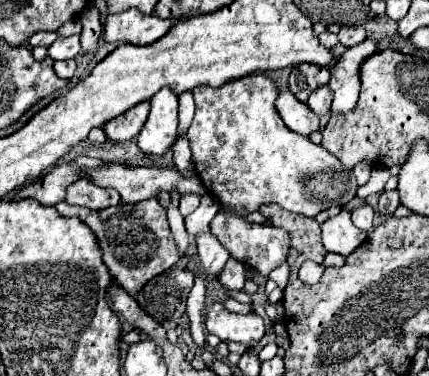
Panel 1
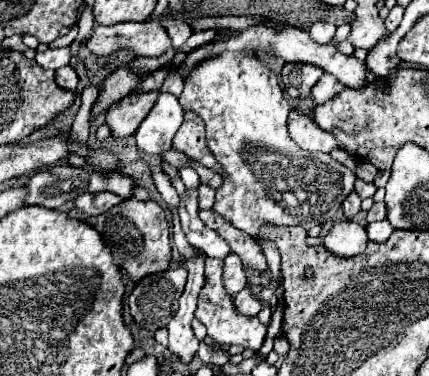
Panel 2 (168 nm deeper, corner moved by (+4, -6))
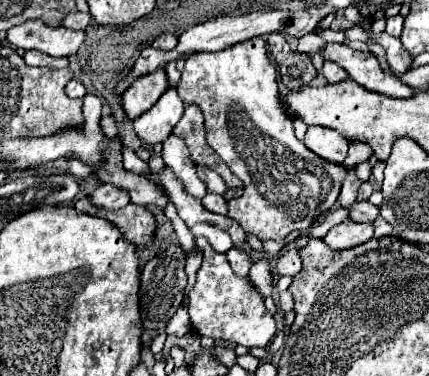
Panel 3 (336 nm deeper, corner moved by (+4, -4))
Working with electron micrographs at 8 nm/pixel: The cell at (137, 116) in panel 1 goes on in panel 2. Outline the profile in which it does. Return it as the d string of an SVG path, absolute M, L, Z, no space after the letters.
M156 90L136 92L120 100L120 104L114 104L106 114L106 122L112 130L112 136L116 138L132 136L142 124L142 120L148 116L148 112L152 110L156 98L158 98Z

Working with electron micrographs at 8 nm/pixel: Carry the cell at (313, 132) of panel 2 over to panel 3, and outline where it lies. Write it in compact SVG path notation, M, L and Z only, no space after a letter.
M308 126L306 136L304 136L304 144L320 158L342 164L350 142L336 130L328 130L324 126Z

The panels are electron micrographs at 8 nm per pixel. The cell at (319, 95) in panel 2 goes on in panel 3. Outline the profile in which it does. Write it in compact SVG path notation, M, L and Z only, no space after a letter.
M324 62L322 74L324 74L324 78L326 78L328 84L336 84L336 82L342 82L342 80L348 78L346 70L342 70L340 66L336 66L334 62Z

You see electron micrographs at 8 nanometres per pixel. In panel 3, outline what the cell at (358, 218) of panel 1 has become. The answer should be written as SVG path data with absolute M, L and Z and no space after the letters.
M348 174L348 178L344 178L342 182L342 190L340 190L340 196L338 196L338 202L344 206L344 208L350 208L354 202L356 202L356 196L358 196L358 188L360 188L360 180L352 174Z

